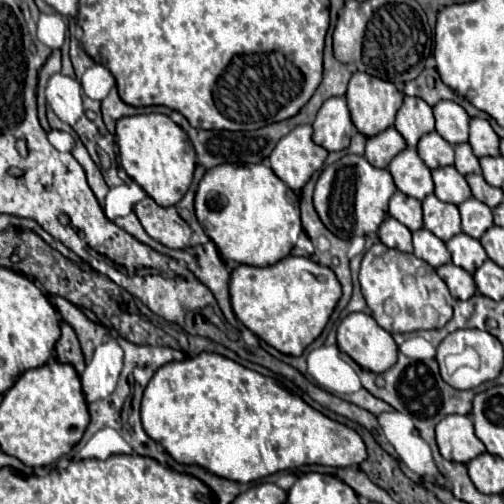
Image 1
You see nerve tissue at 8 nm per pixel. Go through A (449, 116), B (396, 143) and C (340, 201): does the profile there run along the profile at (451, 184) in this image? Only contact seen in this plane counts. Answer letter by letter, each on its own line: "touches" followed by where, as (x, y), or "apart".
A: apart
B: apart
C: apart

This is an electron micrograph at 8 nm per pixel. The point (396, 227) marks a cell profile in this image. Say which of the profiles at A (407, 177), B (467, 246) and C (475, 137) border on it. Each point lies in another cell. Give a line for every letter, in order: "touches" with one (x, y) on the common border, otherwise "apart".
A: apart
B: apart
C: apart

